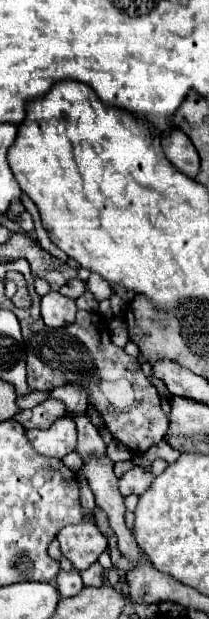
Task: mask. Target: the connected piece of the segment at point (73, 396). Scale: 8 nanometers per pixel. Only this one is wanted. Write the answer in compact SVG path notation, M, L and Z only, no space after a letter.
M64 384L52 390L52 398L58 398L66 404L68 416L72 414L84 414L88 408L88 394L78 384Z

